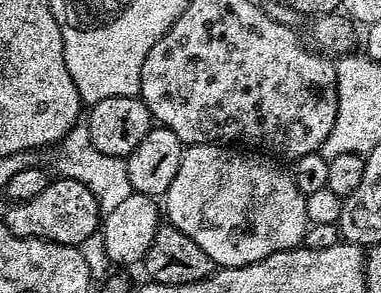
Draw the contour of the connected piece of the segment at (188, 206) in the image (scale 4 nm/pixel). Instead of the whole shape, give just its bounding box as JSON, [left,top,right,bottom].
[162,143,310,268]

